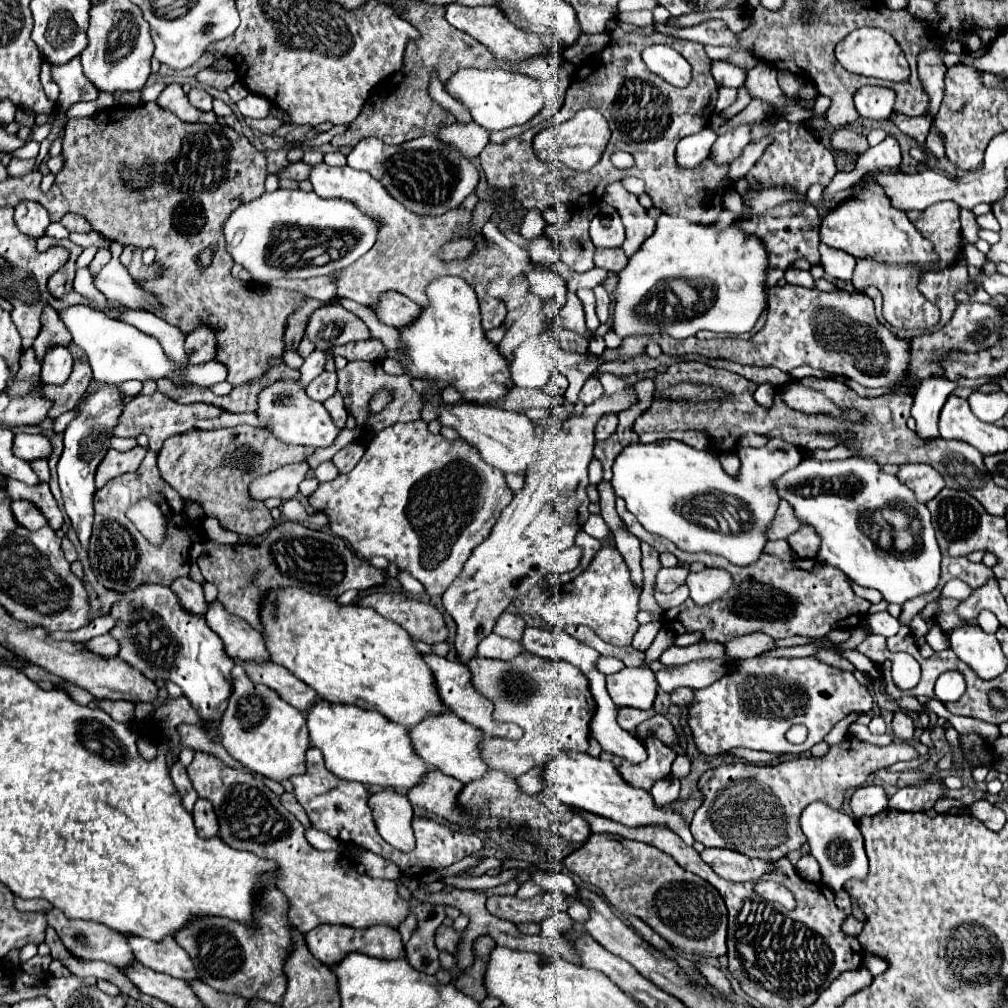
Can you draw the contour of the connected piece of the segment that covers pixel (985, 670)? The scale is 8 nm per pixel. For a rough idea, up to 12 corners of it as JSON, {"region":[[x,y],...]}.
{"region":[[977,625],[949,633],[951,649],[989,681],[1007,667],[995,635]]}

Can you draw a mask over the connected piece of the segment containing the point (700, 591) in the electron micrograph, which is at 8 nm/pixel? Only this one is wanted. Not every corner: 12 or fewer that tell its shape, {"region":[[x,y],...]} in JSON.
{"region":[[703,569],[687,577],[697,605],[729,591],[731,575]]}

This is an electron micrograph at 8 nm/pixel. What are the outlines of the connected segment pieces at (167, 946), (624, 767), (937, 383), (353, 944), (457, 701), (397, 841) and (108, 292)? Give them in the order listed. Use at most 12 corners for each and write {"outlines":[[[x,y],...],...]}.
{"outlines":[[[127,935],[137,961],[157,973],[199,979],[173,937]],[[639,737],[647,759],[639,765],[601,753],[613,761],[627,783],[651,789],[655,779],[671,773],[677,753],[655,741]],[[925,379],[913,393],[911,417],[921,441],[939,437],[937,417],[957,387]],[[321,925],[305,935],[313,957],[405,957],[399,931]],[[425,655],[443,703],[487,737],[521,739],[515,723],[493,719],[493,703],[459,661]],[[377,791],[369,807],[379,835],[409,853],[413,809],[405,793]],[[117,257],[97,275],[95,287],[129,309],[155,297],[141,289]]]}

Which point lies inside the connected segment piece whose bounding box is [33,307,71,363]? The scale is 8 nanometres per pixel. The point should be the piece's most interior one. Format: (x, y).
(53, 333)

